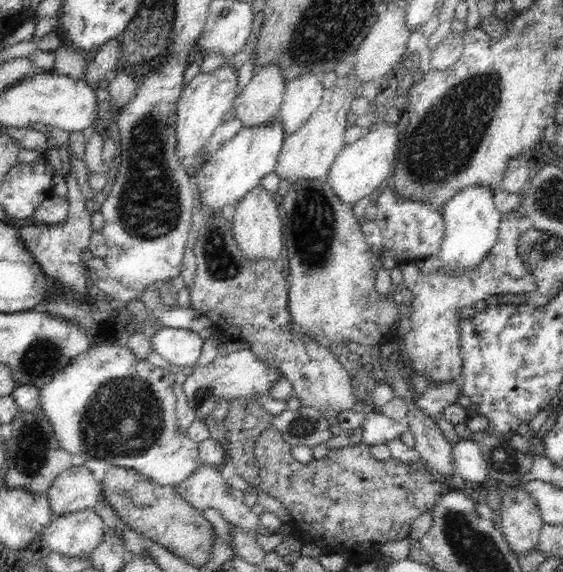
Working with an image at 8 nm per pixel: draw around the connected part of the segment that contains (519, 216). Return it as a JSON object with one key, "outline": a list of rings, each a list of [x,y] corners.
{"outline":[[[521,210],[515,212],[502,213],[497,242],[493,248],[487,252],[487,256],[481,260],[478,268],[466,271],[461,275],[457,273],[447,273],[445,267],[439,266],[430,274],[423,274],[414,262],[403,262],[399,265],[402,270],[404,286],[411,291],[413,302],[406,314],[411,319],[411,330],[403,335],[400,340],[403,341],[404,350],[409,356],[414,368],[426,378],[427,383],[453,382],[462,374],[462,354],[460,349],[460,322],[459,310],[464,306],[479,308],[484,305],[489,295],[519,295],[531,292],[536,287],[535,278],[525,269],[525,263],[521,260],[518,253],[518,240],[521,236],[521,230],[526,226],[526,219]]]}

